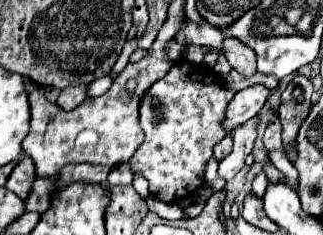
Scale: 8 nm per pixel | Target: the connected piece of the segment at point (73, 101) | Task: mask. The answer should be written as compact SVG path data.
M70 85L70 87L62 89L62 93L58 97L58 105L66 111L78 107L86 99L86 89L88 89L88 85L74 85L74 87Z

